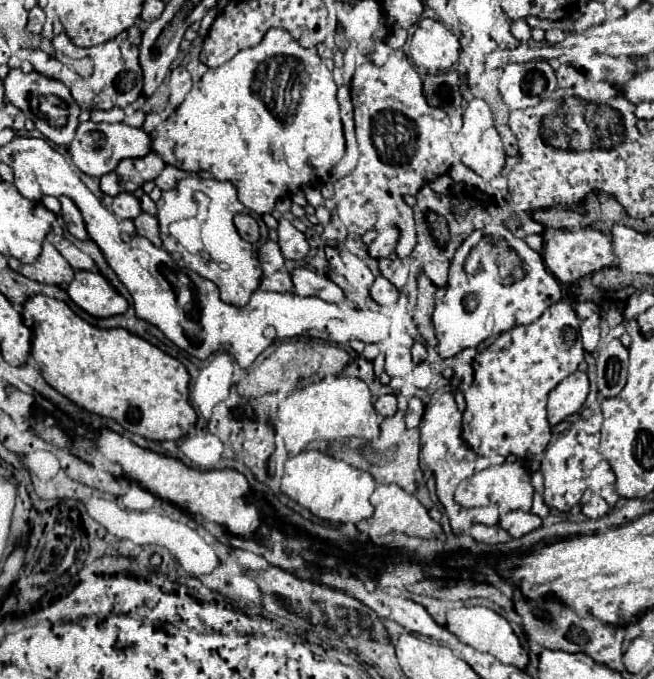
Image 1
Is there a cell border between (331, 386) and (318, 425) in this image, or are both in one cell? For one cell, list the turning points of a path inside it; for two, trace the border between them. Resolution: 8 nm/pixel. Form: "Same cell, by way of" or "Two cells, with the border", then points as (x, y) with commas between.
Same cell, by way of (321, 424)

